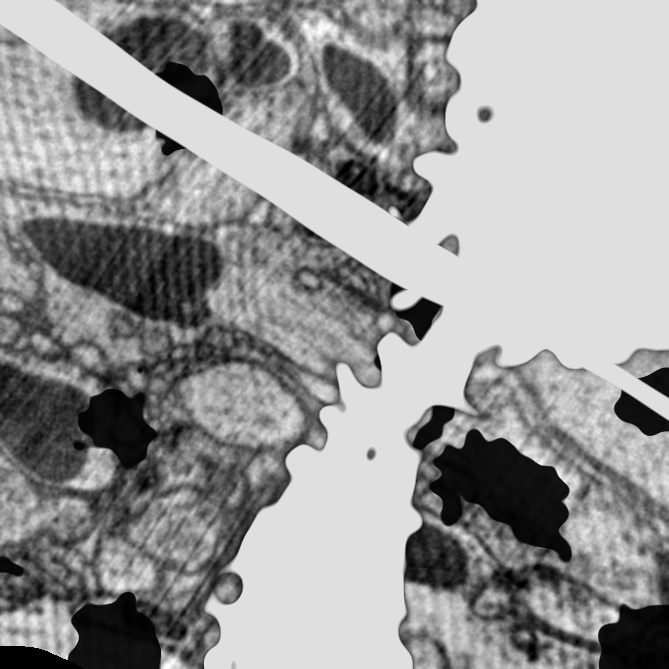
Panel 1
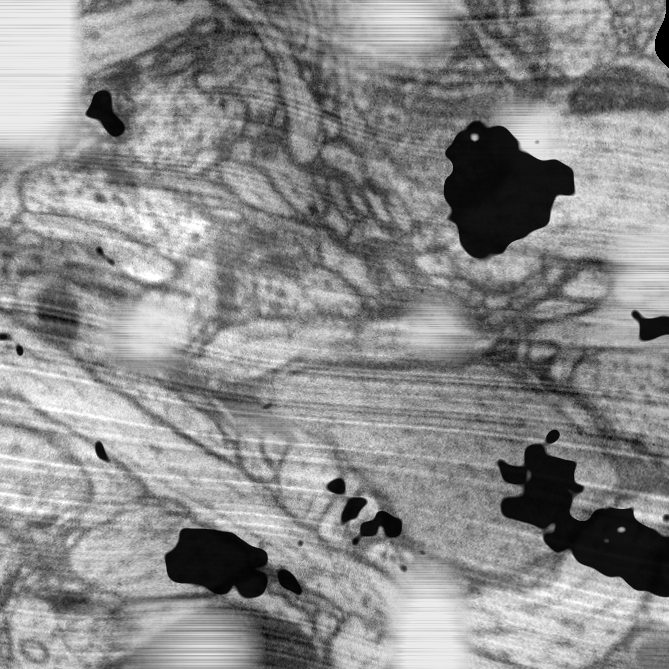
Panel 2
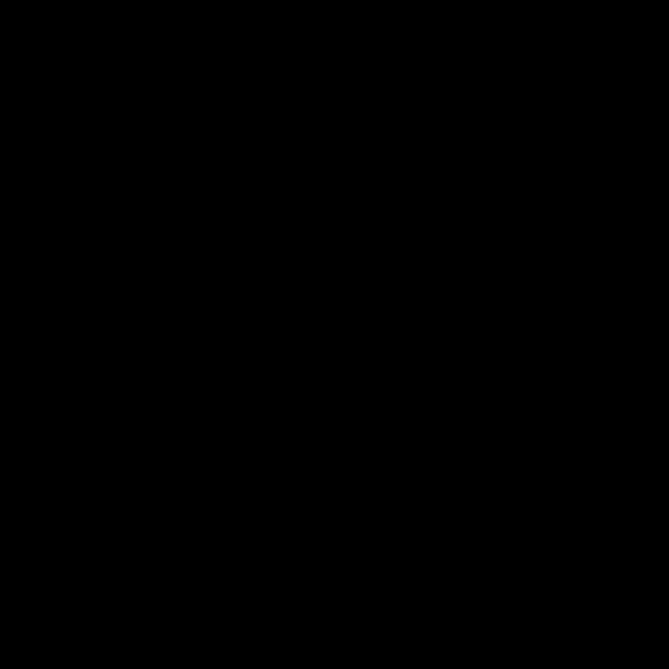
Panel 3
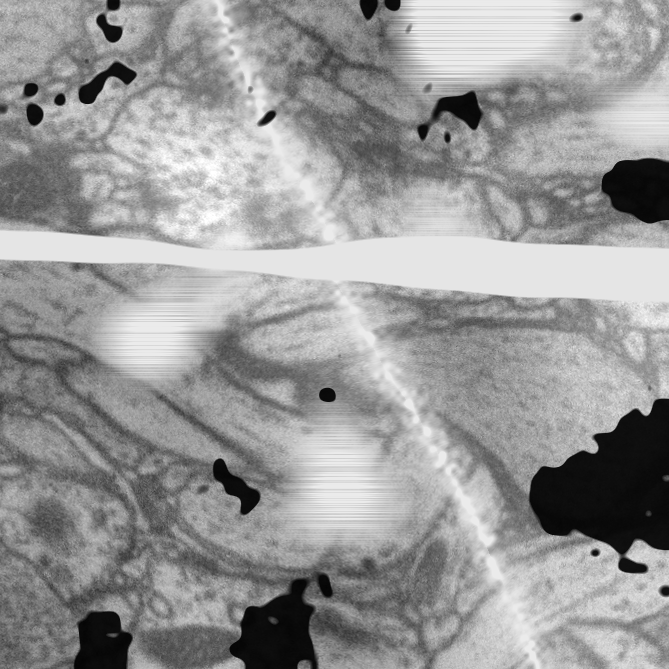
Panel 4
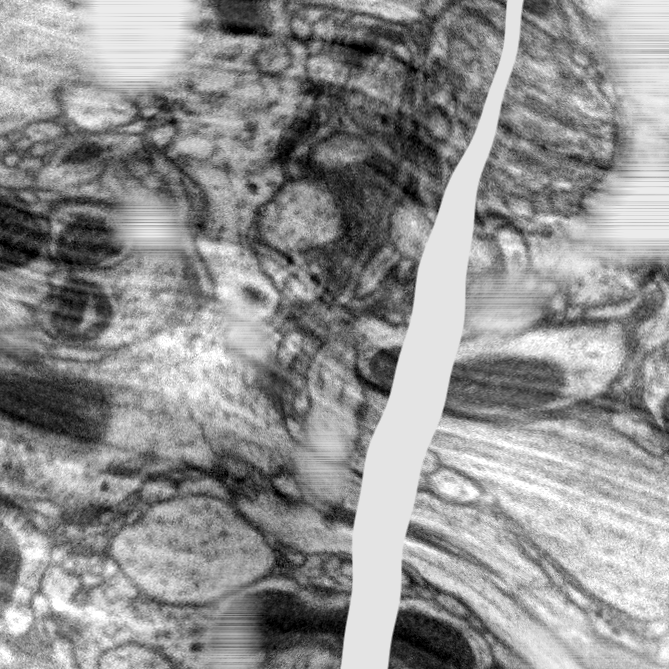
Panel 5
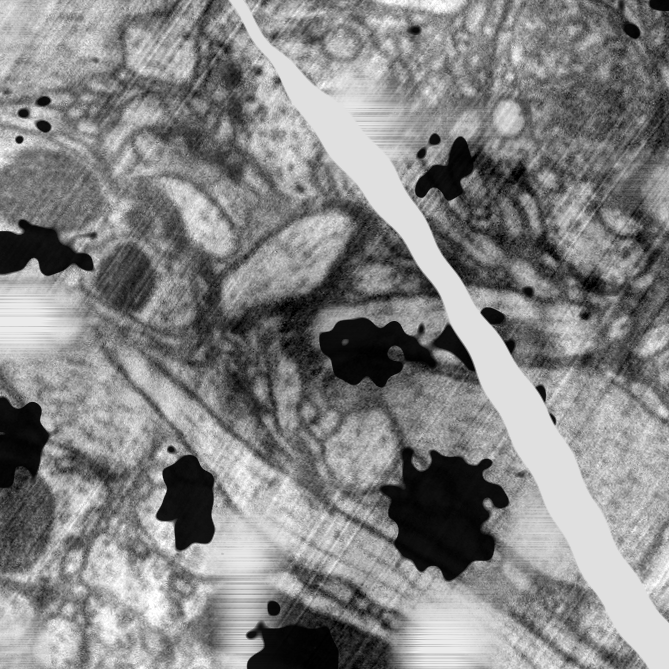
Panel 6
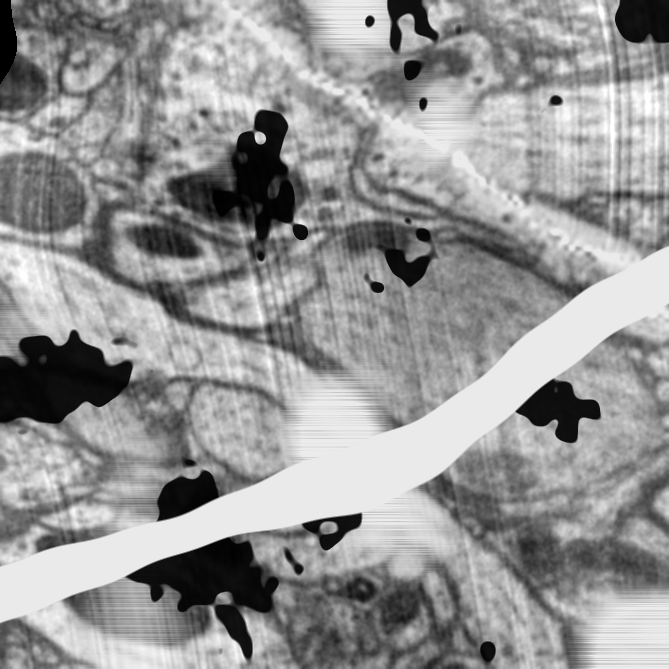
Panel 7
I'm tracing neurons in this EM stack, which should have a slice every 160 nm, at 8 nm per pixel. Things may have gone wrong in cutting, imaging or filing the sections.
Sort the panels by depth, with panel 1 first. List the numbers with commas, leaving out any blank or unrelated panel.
1, 5, 6, 2, 4, 7

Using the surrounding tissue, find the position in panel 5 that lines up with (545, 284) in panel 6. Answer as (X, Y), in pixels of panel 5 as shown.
(524, 319)

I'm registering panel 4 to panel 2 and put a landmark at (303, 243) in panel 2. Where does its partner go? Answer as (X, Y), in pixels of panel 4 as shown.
(434, 167)

